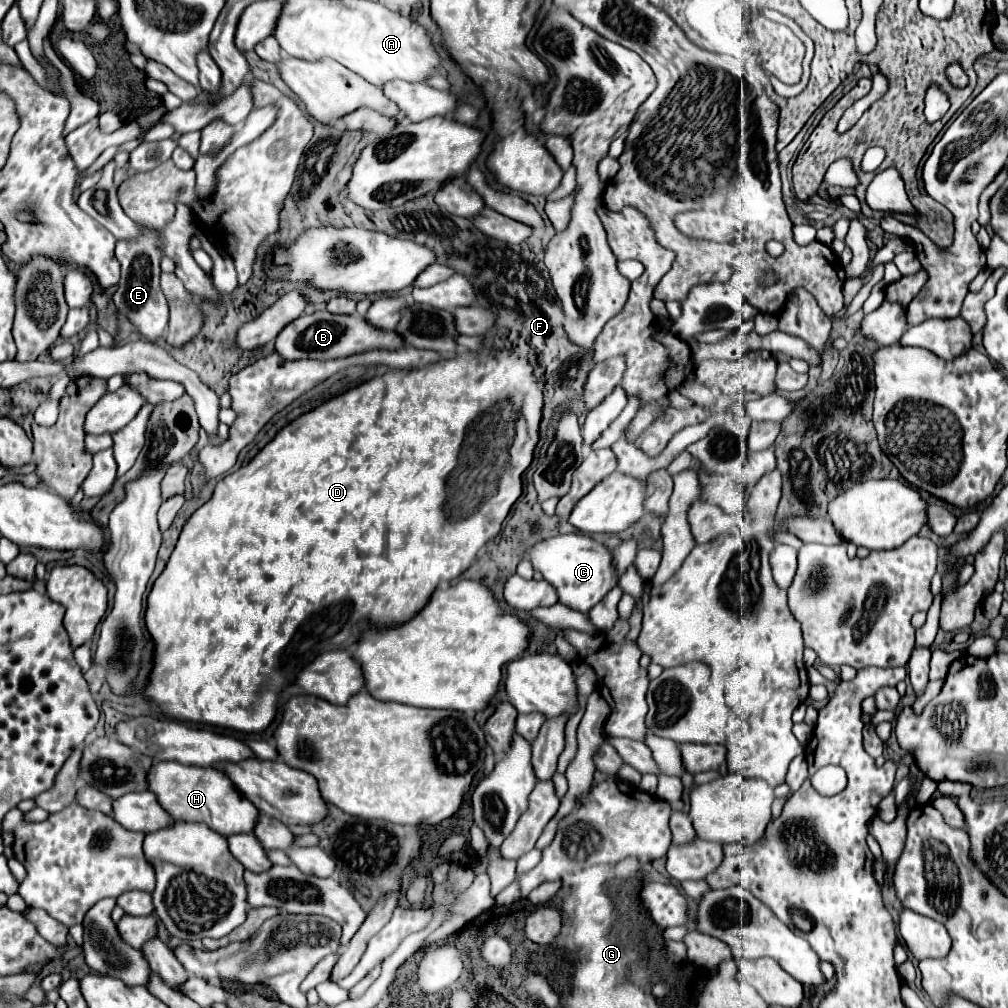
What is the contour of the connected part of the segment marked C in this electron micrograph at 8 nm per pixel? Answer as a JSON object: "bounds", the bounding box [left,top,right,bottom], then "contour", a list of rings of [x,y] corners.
{"bounds":[529,533,619,613],"contour":[[[581,533],[543,539],[529,551],[529,559],[533,569],[541,571],[545,581],[557,589],[559,603],[581,613],[587,613],[593,605],[597,605],[613,587],[617,587],[619,581],[619,577],[613,577],[613,553],[601,541]]]}

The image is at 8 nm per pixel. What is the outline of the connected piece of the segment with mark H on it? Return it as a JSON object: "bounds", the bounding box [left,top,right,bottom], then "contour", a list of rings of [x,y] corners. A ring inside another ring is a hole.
{"bounds":[149,761,259,837],"contour":[[[161,761],[161,763],[155,763],[153,769],[149,771],[149,791],[157,795],[159,803],[165,809],[169,809],[169,813],[175,819],[187,821],[187,823],[205,823],[209,829],[217,831],[223,837],[229,837],[233,833],[251,833],[259,817],[259,811],[255,809],[255,805],[251,801],[245,801],[245,795],[241,795],[241,791],[235,789],[227,773],[221,769],[211,769],[211,767],[197,769],[193,765],[177,765],[175,761]]]}

